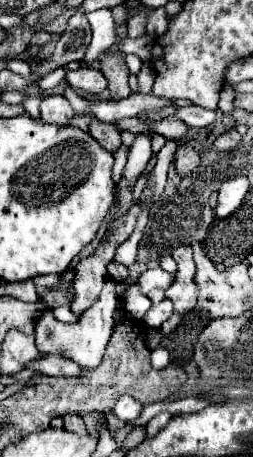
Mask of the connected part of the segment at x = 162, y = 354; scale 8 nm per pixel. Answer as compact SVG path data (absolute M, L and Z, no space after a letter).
M158 346L158 348L152 352L152 366L154 366L156 370L160 370L160 368L164 368L168 362L170 362L168 350L162 348L162 346Z

